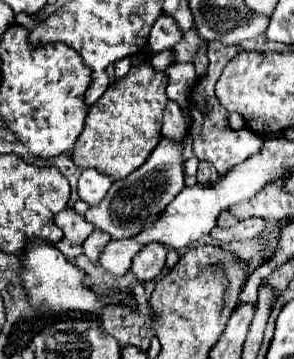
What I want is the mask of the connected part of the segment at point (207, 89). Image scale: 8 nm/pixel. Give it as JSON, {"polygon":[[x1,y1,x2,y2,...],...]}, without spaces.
{"polygon":[[209,42,209,50,207,50,207,56,209,56,209,68,207,68,207,74,195,84,193,88,193,94,191,94,191,116,193,116,193,126,191,126,191,134,193,134,193,150,195,150,195,156,199,160,207,160,211,162,219,174,225,174,227,170,231,170,235,164,247,160,251,154,259,152,259,146,263,144,263,140,257,136,257,134,251,134,251,130,247,128,241,128,237,132,233,132,229,126,227,126,227,112,223,112,223,108,215,102,215,94,213,94,213,88,215,88,215,82,217,78,221,76,225,64,239,52,237,46,225,46,225,44,219,44,219,42]]}

